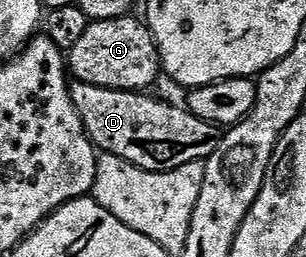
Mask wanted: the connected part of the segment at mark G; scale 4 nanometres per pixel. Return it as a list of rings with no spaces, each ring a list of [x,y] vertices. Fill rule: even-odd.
[[[133,18],[90,22],[87,33],[83,33],[75,49],[67,52],[67,67],[76,82],[116,91],[141,93],[149,89],[156,81],[157,74],[162,74],[161,58],[157,52],[157,42],[149,31],[149,24],[140,18]]]

